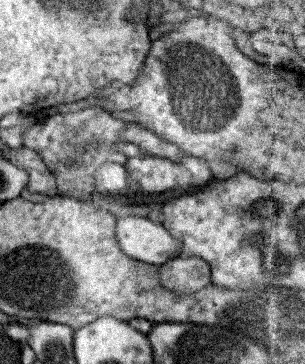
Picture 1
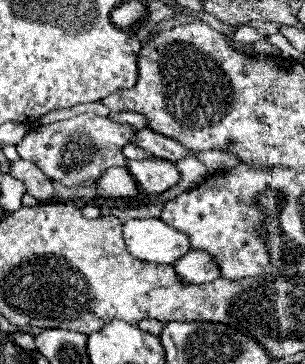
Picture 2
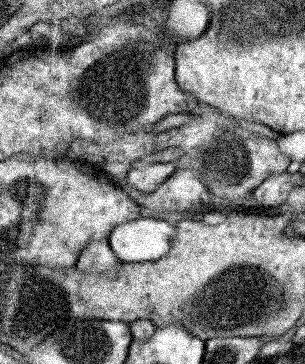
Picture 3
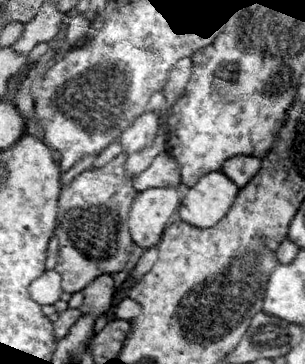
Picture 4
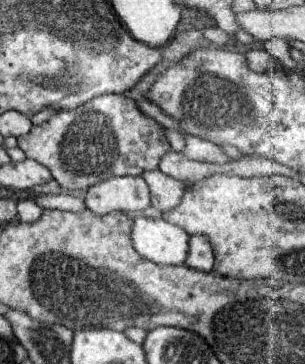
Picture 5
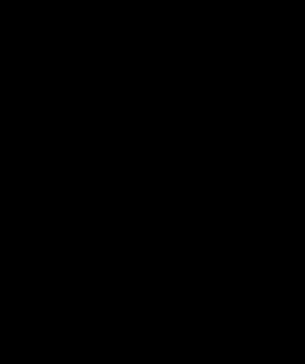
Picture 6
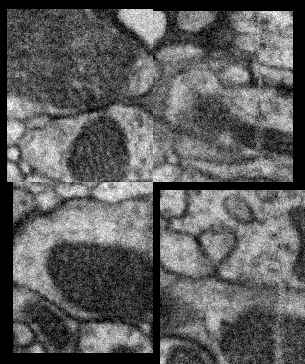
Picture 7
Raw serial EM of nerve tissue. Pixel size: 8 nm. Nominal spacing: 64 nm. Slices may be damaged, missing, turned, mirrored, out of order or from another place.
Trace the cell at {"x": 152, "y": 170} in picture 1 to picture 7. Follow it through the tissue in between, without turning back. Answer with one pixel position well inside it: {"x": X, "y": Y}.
{"x": 171, "y": 204}

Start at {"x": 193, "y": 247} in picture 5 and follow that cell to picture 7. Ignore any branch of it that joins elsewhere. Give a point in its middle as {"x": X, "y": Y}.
{"x": 218, "y": 243}

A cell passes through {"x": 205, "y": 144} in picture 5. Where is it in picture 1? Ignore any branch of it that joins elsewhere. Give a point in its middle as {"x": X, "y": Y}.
{"x": 150, "y": 144}

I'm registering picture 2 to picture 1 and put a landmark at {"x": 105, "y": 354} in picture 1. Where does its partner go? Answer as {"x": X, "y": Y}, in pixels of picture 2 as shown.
{"x": 119, "y": 357}

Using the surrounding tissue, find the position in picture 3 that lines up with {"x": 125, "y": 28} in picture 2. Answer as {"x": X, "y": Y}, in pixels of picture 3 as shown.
{"x": 192, "y": 31}

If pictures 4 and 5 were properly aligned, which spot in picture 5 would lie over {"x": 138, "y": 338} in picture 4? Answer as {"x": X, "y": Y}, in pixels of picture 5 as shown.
{"x": 2, "y": 225}

